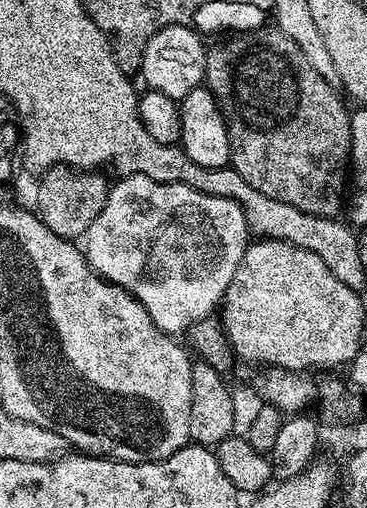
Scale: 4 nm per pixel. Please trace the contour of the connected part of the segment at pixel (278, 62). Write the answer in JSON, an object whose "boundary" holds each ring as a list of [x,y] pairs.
{"boundary":[[[267,30],[232,34],[231,43],[219,43],[207,53],[203,78],[207,90],[219,102],[219,111],[227,122],[230,166],[265,197],[330,219],[340,214],[339,206],[342,203],[344,206],[345,188],[349,183],[351,111],[343,104],[344,96],[327,83],[313,65],[309,65],[305,53],[301,53],[301,49],[297,49],[283,31]]]}

